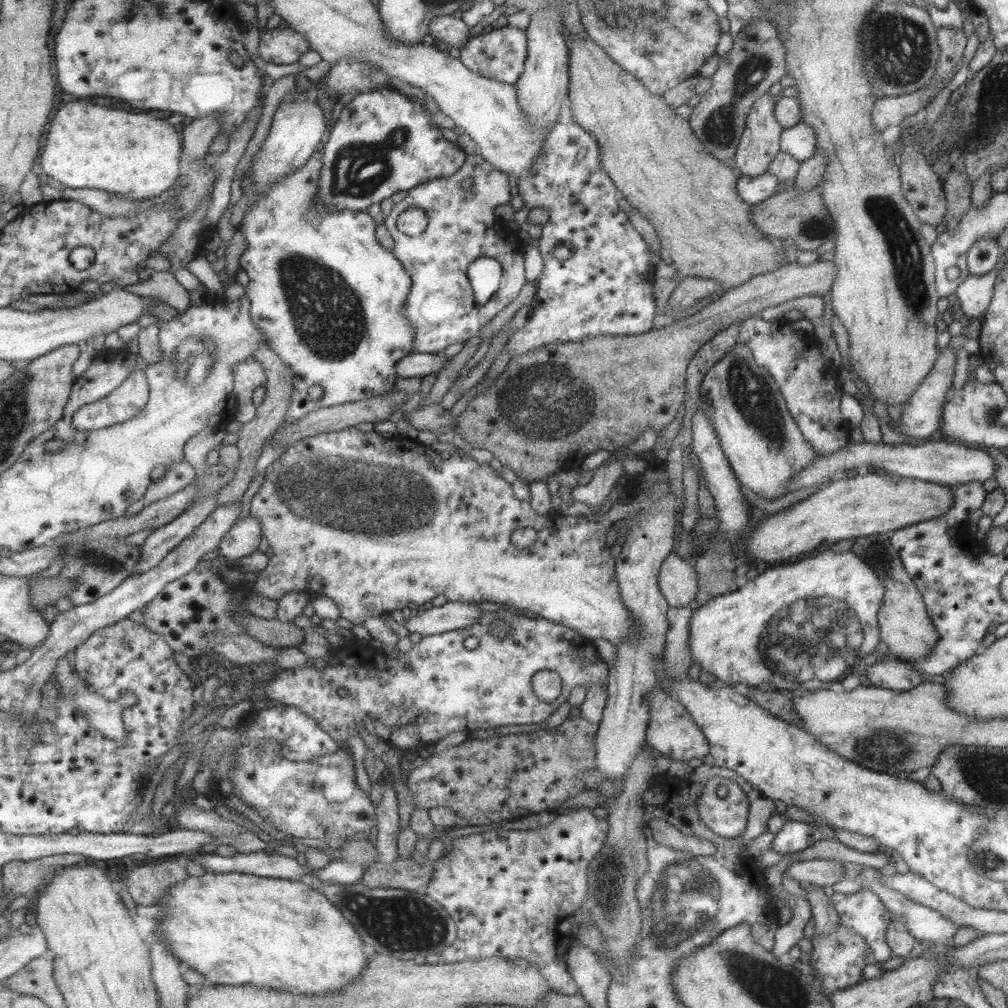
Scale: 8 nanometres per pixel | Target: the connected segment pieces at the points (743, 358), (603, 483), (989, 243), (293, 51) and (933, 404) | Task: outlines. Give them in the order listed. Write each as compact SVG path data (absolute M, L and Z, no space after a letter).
M739 342L705 372L699 384L699 405L705 409L735 479L761 498L782 497L787 493L784 484L819 456L801 436L773 377L757 366L749 348Z
M603 462L590 472L591 479L586 485L576 485L570 491L570 497L576 502L583 502L587 506L601 506L606 500L609 490L621 475L621 468L604 468Z
M981 237L973 241L971 248L966 252L968 272L981 276L996 266L1000 258L1001 249L997 245L997 238Z
M286 25L266 29L260 34L258 56L273 64L291 64L298 62L299 56L308 51L304 38Z
M943 349L941 350L930 374L920 382L919 386L913 390L913 394L909 396L909 400L905 403L901 411L901 418L898 424L893 424L895 428L903 436L912 436L913 438L931 439L936 436L938 430L938 416L943 404L945 404L945 396L952 386L952 377L954 374L954 366L956 363L956 350Z

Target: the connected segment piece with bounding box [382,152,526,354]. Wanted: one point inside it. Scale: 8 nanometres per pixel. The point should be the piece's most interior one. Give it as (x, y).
(440, 306)

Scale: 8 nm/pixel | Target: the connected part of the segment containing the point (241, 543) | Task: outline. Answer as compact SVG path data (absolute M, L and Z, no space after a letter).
M249 515L231 525L218 544L217 554L223 556L229 567L233 560L257 551L259 540L261 540L259 521Z

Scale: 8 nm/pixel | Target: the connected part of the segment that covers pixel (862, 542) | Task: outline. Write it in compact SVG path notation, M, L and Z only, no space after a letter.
M885 533L857 537L850 547L865 564L872 568L877 580L883 585L882 600L876 612L876 625L879 629L880 641L895 656L907 661L924 657L933 645L936 645L937 633L925 613L921 595L913 584L911 577L902 565L898 552L893 548Z

